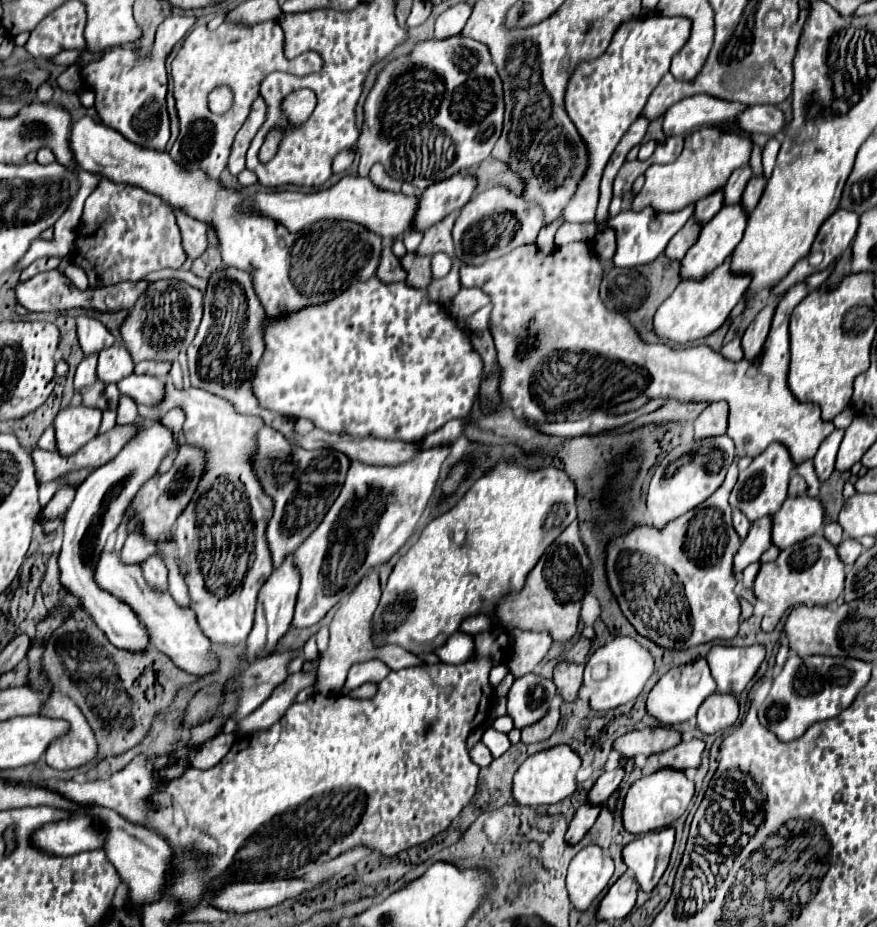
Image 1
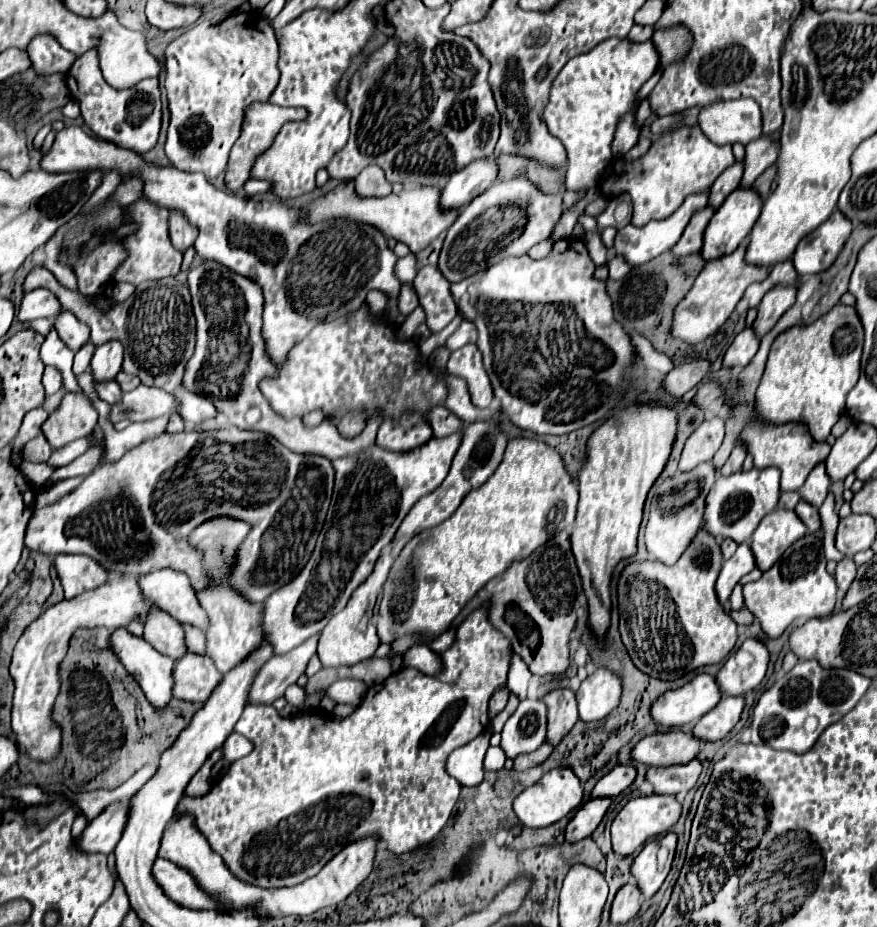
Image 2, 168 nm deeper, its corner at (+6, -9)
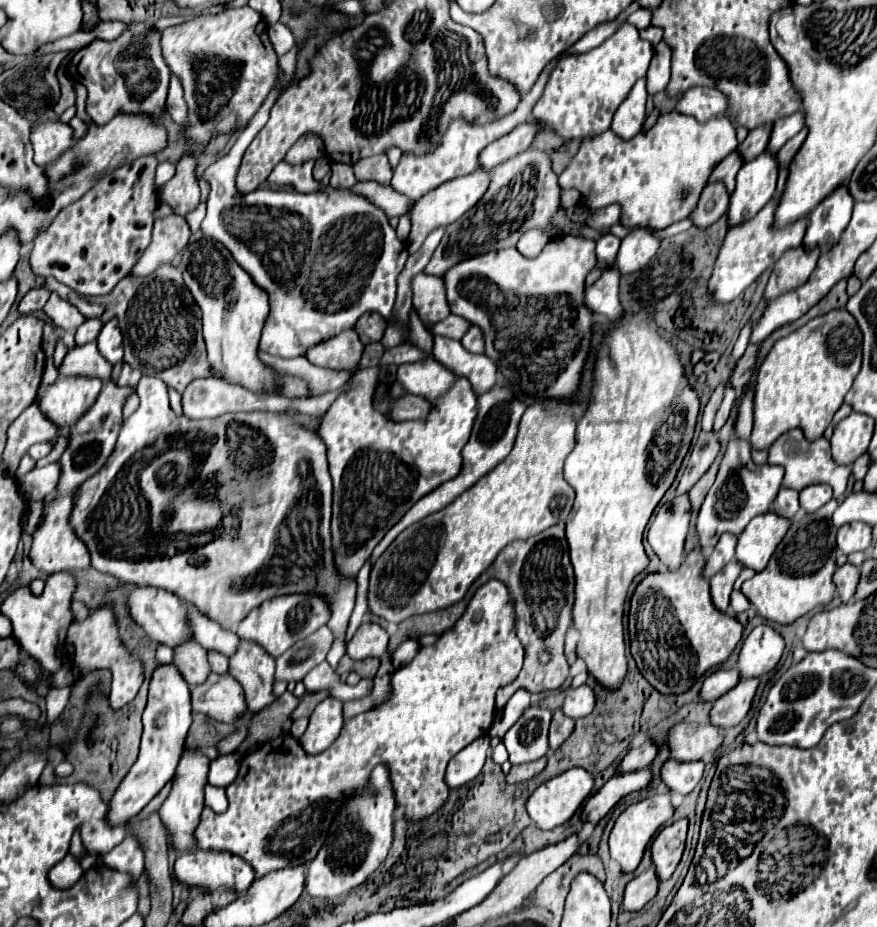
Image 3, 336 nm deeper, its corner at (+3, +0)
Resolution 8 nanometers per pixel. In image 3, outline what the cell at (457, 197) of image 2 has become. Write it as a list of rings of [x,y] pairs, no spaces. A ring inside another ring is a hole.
[[[522,123],[518,127],[514,127],[510,133],[506,133],[504,137],[492,141],[488,147],[484,147],[478,155],[478,165],[484,171],[492,171],[496,165],[516,157],[518,153],[526,151],[532,143],[532,139],[536,137],[538,127],[534,123]]]

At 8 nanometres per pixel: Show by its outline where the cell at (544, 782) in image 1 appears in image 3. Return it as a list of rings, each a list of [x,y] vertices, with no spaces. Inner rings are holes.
[[[568,769],[552,779],[548,779],[546,783],[542,783],[528,797],[526,811],[540,829],[554,829],[556,825],[566,823],[576,813],[576,809],[582,805],[582,801],[590,795],[592,785],[594,785],[594,777],[586,769]]]

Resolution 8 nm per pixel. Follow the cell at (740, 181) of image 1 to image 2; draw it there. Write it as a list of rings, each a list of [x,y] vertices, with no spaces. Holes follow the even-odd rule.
[[[761,136],[759,140],[753,140],[747,144],[747,156],[745,156],[745,174],[741,180],[741,186],[753,184],[757,176],[761,176],[771,164],[775,164],[779,156],[779,142],[775,142],[771,136]]]

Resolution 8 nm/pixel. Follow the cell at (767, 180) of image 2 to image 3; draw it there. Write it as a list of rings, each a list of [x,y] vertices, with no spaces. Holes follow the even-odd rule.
[[[802,129],[798,135],[794,135],[780,151],[778,151],[778,155],[776,155],[776,161],[778,161],[778,169],[786,169],[788,165],[790,165],[790,161],[792,161],[792,155],[800,149],[800,145],[804,143],[804,139],[806,139],[806,129]]]

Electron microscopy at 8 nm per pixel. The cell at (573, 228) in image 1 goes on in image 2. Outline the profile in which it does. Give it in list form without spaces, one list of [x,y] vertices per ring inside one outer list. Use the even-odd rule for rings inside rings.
[[[539,242],[527,252],[527,256],[531,256],[533,260],[539,260],[539,258],[547,256],[547,252],[551,252],[551,246],[553,246],[553,242]]]

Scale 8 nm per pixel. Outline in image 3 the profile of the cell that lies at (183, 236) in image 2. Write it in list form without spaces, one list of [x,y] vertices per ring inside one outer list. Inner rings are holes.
[[[192,157],[180,159],[176,165],[176,175],[162,187],[162,201],[170,205],[174,213],[186,215],[200,203],[200,187],[194,165],[196,161]]]

